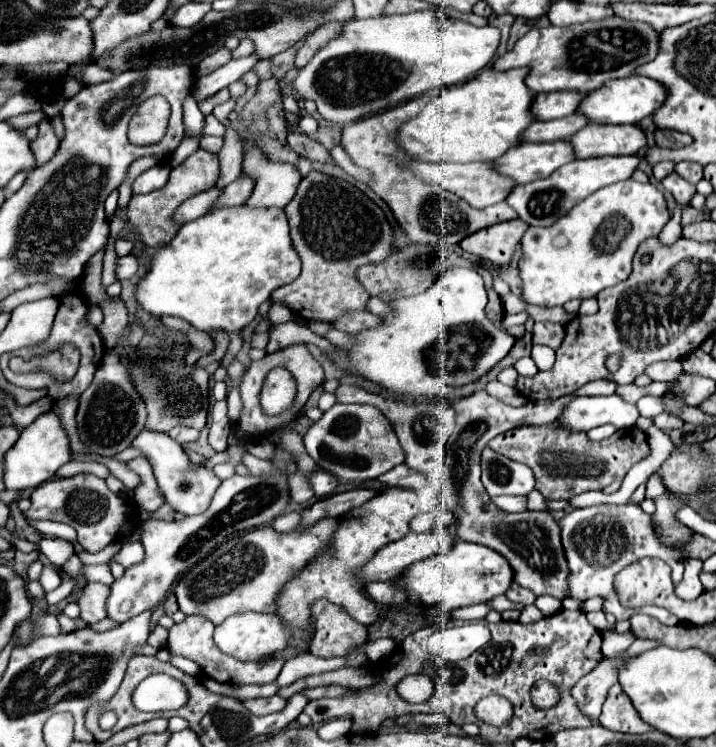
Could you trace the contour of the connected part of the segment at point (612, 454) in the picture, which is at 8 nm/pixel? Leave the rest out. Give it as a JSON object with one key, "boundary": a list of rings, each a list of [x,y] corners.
{"boundary":[[[556,422],[548,424],[548,434],[542,426],[520,426],[516,430],[508,430],[508,434],[498,434],[492,442],[488,442],[488,446],[516,462],[530,466],[536,476],[536,488],[550,500],[570,500],[576,494],[602,490],[616,480],[624,480],[630,466],[650,454],[646,434],[638,428],[626,428],[606,440],[590,442],[584,432],[568,432],[558,428]]]}

